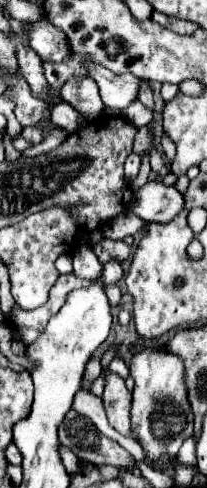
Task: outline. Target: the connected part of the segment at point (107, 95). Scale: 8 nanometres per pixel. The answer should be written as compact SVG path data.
M91 62L91 66L87 66L87 70L91 70L91 78L95 78L95 82L99 84L105 106L125 110L131 102L137 100L139 88L143 82L141 78L135 78L133 74L117 76L99 64L95 66L93 62Z

